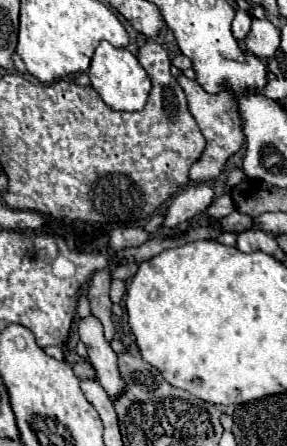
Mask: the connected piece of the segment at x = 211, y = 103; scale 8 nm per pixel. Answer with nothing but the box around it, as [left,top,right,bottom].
[177,74,245,182]

